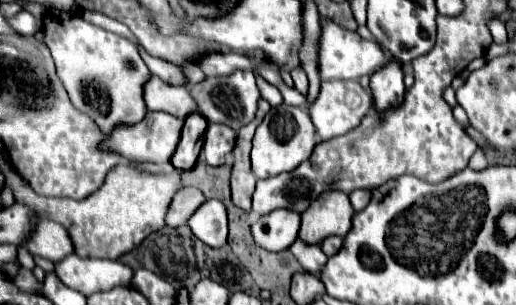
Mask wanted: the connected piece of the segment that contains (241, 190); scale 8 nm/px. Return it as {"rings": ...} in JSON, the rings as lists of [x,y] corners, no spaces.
{"rings":[[[260,101],[260,109],[262,111],[256,113],[256,119],[238,131],[238,139],[236,139],[236,147],[234,147],[232,199],[244,211],[250,211],[252,209],[252,193],[254,193],[254,185],[256,185],[256,175],[250,169],[250,149],[252,149],[254,131],[262,123],[264,115],[268,113],[266,111],[268,107],[266,107],[264,101]]]}

